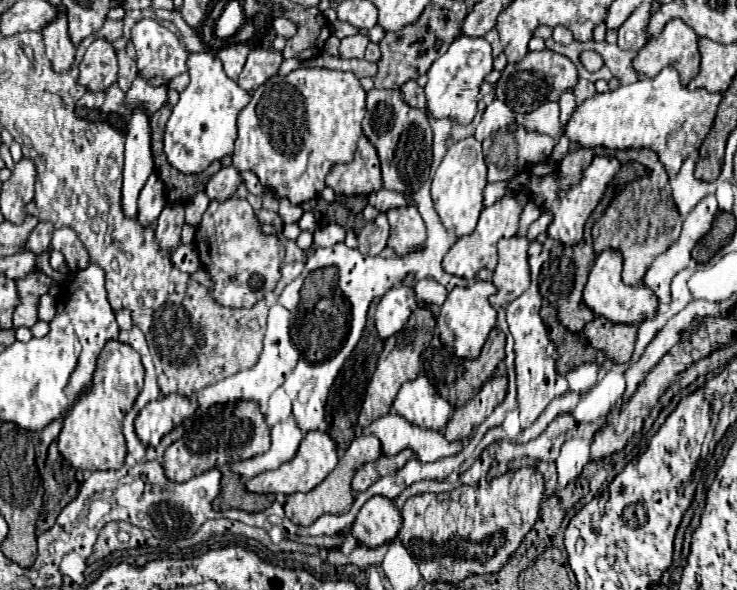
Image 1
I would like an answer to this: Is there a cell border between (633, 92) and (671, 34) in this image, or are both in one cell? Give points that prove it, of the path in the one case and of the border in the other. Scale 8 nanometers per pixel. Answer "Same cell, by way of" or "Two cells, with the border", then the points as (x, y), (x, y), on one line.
Two cells, with the border (639, 76), (655, 77), (663, 68), (674, 67), (679, 73), (682, 85), (687, 86)

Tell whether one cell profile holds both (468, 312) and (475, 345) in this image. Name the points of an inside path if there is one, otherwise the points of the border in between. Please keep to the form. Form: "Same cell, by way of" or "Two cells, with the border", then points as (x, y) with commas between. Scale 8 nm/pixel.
Same cell, by way of (473, 329)

